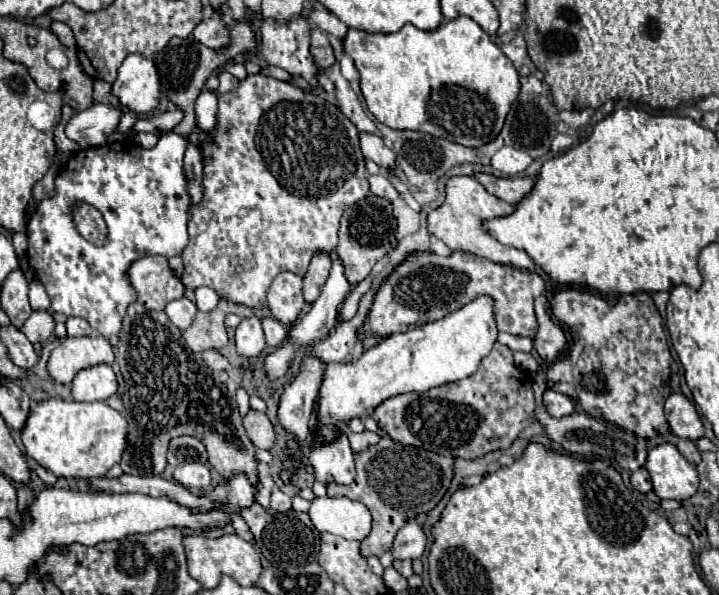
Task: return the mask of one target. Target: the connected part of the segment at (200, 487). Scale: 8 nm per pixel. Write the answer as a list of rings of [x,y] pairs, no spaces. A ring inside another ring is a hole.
[[[185,463],[175,467],[173,479],[187,489],[193,491],[205,491],[211,485],[211,475],[209,475],[209,465],[205,463]]]

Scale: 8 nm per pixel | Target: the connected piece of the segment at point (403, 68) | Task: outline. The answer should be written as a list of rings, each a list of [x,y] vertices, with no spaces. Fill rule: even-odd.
[[[465,15],[443,21],[433,31],[417,29],[411,23],[403,25],[395,33],[349,29],[343,39],[343,49],[361,73],[361,91],[369,111],[377,121],[389,125],[391,129],[423,131],[435,137],[447,137],[459,145],[479,147],[499,135],[503,121],[519,95],[519,75],[513,63],[491,39],[491,35],[487,35],[471,17]]]

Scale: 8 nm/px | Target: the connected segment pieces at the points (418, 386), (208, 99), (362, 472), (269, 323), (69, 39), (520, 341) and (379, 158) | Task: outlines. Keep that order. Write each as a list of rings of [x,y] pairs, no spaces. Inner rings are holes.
[[[477,297],[475,301],[471,301],[471,305],[465,305],[463,309],[449,313],[447,317],[443,317],[435,323],[427,323],[423,327],[387,337],[379,345],[363,351],[363,355],[359,357],[357,363],[329,363],[327,371],[325,371],[321,395],[319,395],[319,407],[317,407],[319,427],[317,427],[317,435],[313,437],[313,441],[333,441],[337,437],[337,433],[345,429],[345,425],[351,417],[361,417],[367,409],[375,409],[381,401],[385,401],[393,395],[401,395],[401,393],[409,393],[409,391],[423,393],[431,387],[439,387],[443,383],[459,381],[463,377],[473,375],[477,371],[481,359],[491,353],[495,341],[497,341],[497,325],[493,319],[491,299]]]
[[[203,91],[195,103],[195,115],[197,115],[197,125],[213,133],[217,127],[217,93],[215,91]]]
[[[381,437],[377,445],[355,455],[357,475],[349,485],[327,483],[329,497],[349,497],[361,501],[373,517],[371,533],[361,541],[361,555],[381,557],[391,549],[399,529],[413,517],[431,511],[445,495],[453,477],[453,457],[443,457],[425,449],[407,447],[391,437]]]
[[[263,317],[263,319],[261,319],[261,325],[263,325],[263,331],[265,331],[265,337],[267,337],[267,345],[269,345],[269,347],[281,345],[283,339],[287,337],[285,325],[279,323],[279,321],[273,319],[273,317]]]
[[[53,21],[53,23],[51,23],[51,31],[59,37],[59,41],[61,41],[65,47],[75,49],[75,37],[73,37],[73,31],[71,31],[65,23],[61,23],[61,21]]]
[[[499,333],[499,343],[507,345],[513,351],[531,351],[533,349],[533,341],[529,337],[515,337],[509,333]]]
[[[359,133],[359,139],[361,139],[361,151],[365,159],[375,161],[383,169],[395,167],[395,153],[383,143],[381,137],[373,133]]]

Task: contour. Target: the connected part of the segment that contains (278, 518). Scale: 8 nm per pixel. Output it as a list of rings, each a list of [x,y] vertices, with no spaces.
[[[253,501],[251,507],[239,509],[239,515],[245,519],[245,523],[249,525],[257,547],[261,549],[263,557],[279,569],[287,569],[291,565],[305,565],[317,559],[319,555],[319,537],[321,533],[313,527],[309,513],[295,513],[293,509],[287,513],[279,513],[273,509],[265,509],[261,507],[257,501]]]

